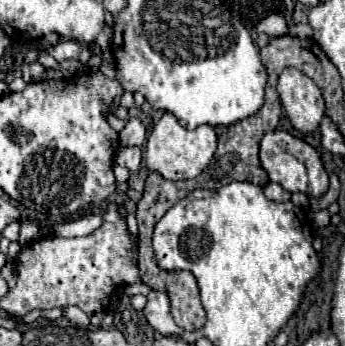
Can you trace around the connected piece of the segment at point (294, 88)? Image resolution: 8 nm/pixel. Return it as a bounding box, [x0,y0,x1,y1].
[277,68,325,134]

